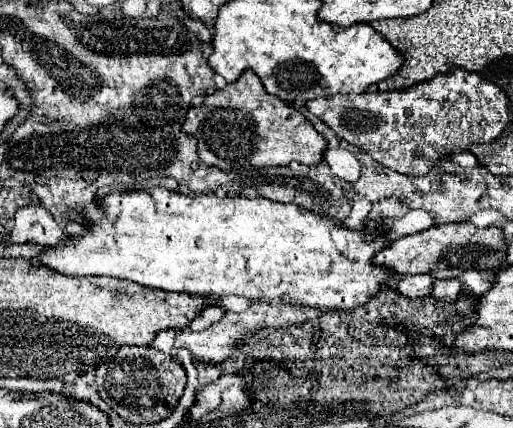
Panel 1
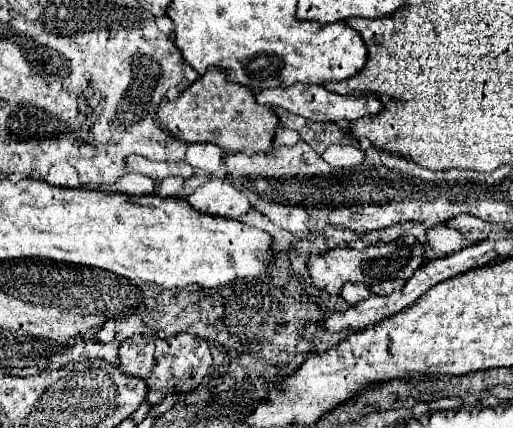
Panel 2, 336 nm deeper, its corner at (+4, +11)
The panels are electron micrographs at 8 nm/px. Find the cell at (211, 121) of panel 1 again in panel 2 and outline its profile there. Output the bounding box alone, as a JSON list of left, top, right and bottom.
[159,67,279,153]

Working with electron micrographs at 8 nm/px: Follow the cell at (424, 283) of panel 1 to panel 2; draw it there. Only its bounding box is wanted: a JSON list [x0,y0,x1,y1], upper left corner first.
[341,283,371,305]

